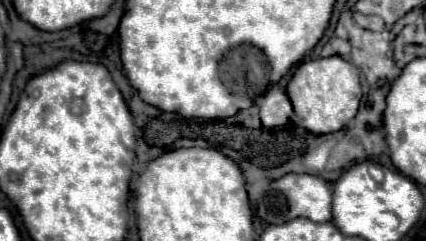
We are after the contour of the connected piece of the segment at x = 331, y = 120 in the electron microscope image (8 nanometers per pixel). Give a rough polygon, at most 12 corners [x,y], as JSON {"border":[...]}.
{"border":[[338,55],[300,63],[286,91],[302,127],[340,131],[362,97]]}

